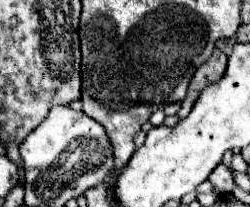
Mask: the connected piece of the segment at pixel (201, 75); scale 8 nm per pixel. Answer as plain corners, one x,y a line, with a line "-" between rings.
214,50
212,56
198,68
198,72
192,76
192,84
190,84
190,88
188,88
188,94
186,94
186,98
182,100
182,108
180,108
180,112
178,112
180,118
186,118
186,116
190,114
194,102
198,100
200,92
202,92
208,84
214,84
214,82
218,82
218,80
224,76
224,72
226,72
226,62
228,62
228,56
226,56
224,52
220,52
220,50

